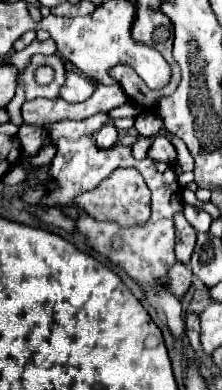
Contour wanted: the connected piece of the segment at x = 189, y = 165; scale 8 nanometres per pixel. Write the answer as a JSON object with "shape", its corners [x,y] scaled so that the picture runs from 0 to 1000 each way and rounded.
{"shape":[[[775,344],[770,364],[788,374],[797,387],[797,413],[802,423],[815,423],[824,441],[869,438],[874,433],[874,408],[847,387],[838,372],[824,359],[793,349],[793,344]]]}

